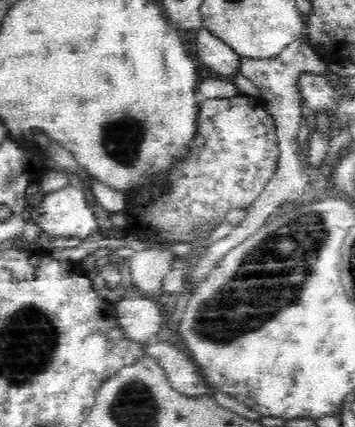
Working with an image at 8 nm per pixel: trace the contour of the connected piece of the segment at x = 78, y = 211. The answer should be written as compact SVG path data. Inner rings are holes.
M75 180L65 187L46 192L39 210L36 221L53 238L85 238L96 231L94 210Z

